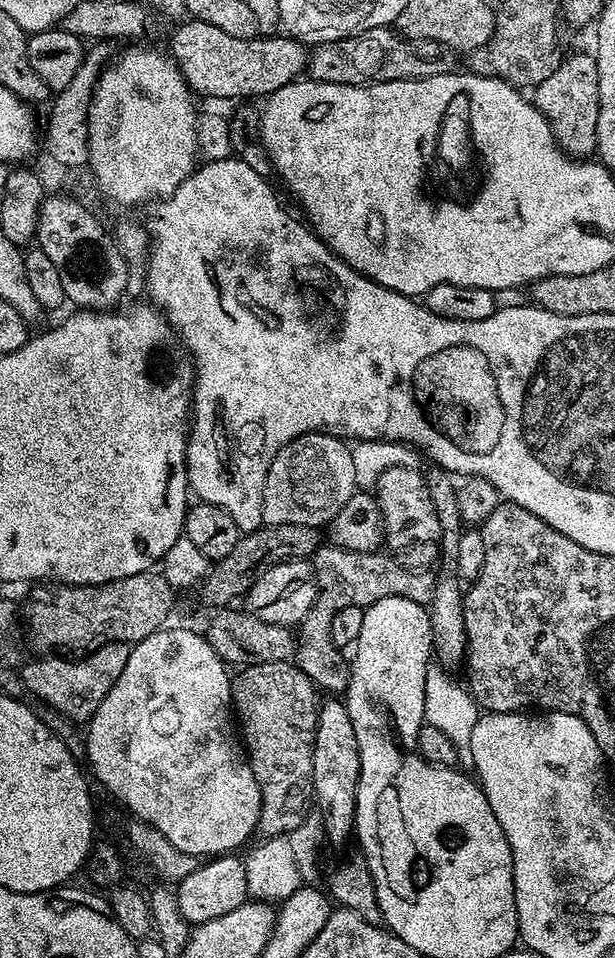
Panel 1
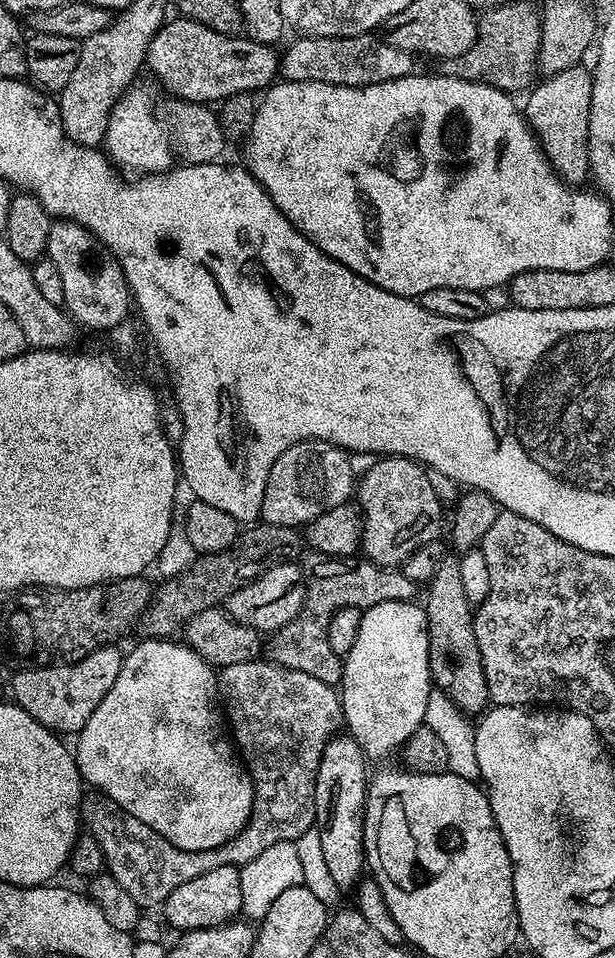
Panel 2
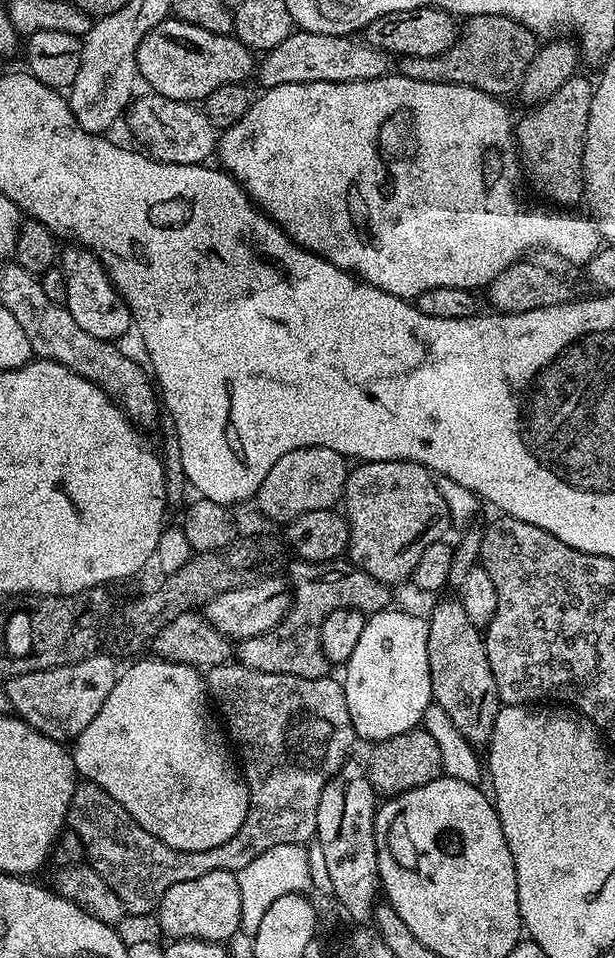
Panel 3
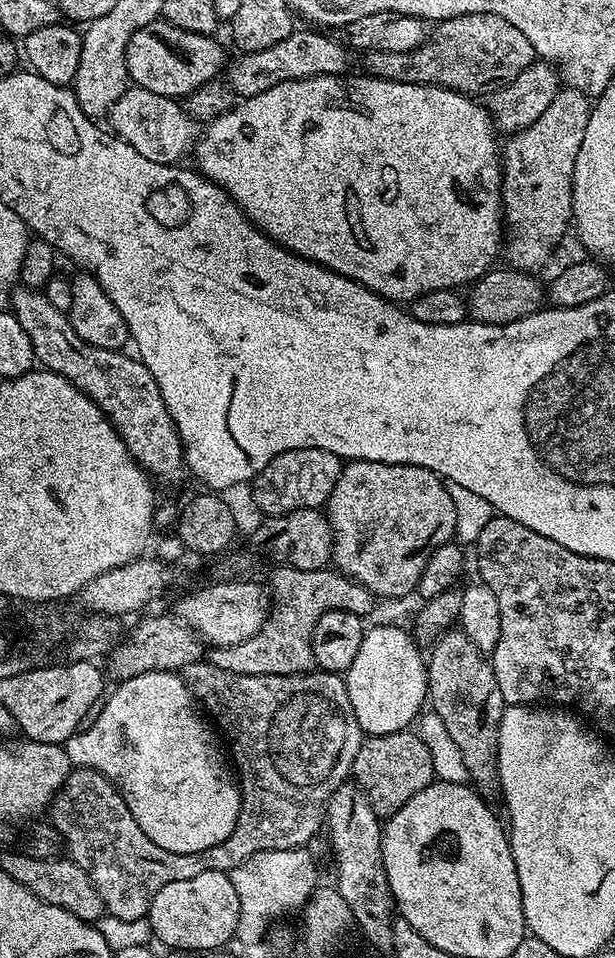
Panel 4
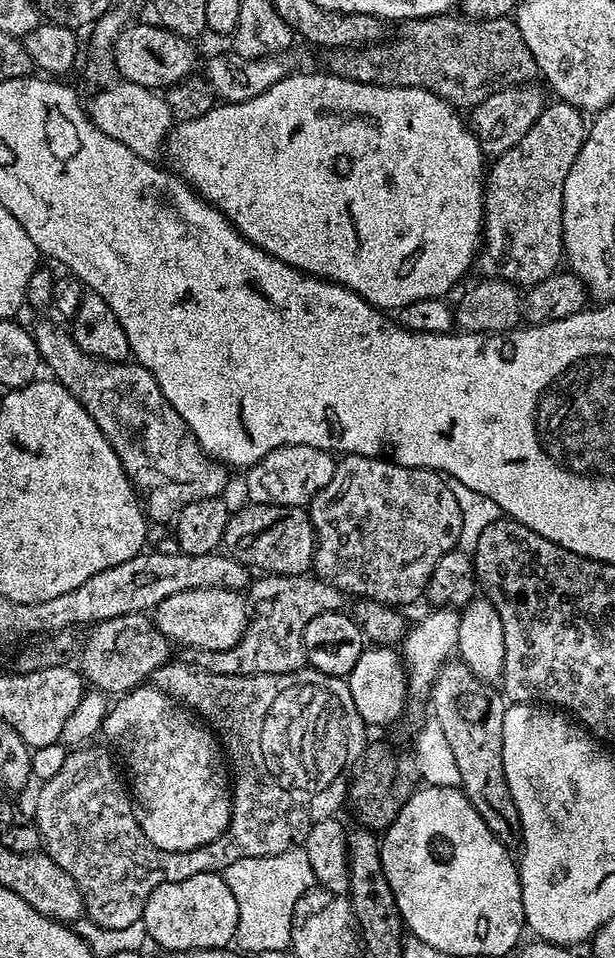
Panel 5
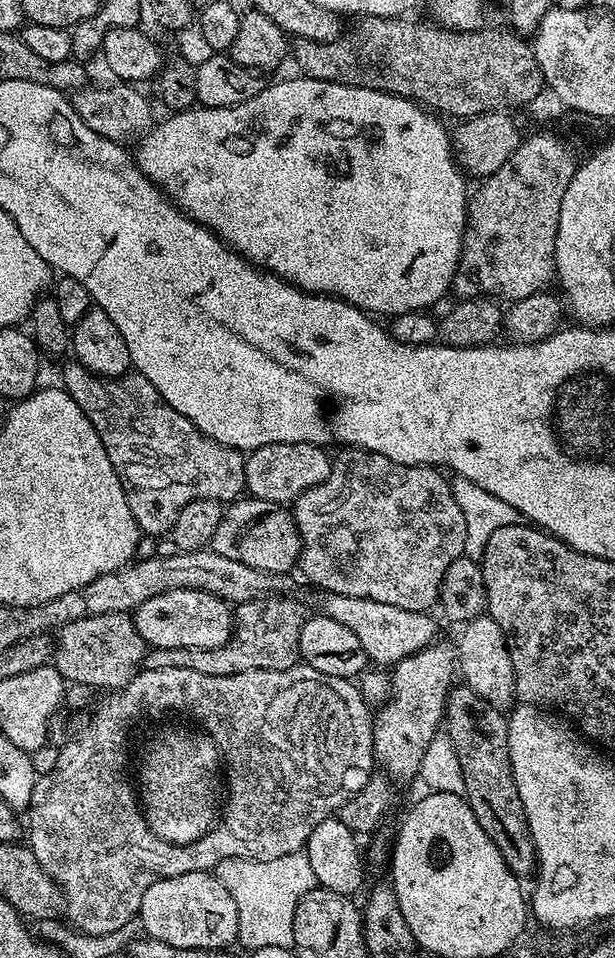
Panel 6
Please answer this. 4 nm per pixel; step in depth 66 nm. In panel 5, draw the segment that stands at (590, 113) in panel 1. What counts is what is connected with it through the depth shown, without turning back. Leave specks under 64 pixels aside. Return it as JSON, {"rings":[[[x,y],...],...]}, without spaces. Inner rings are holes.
{"rings":[[[552,102],[526,130],[526,138],[518,146],[510,146],[506,154],[495,157],[496,164],[487,169],[484,185],[484,234],[478,253],[478,268],[488,278],[499,278],[527,290],[540,284],[550,274],[558,271],[564,256],[564,231],[562,230],[562,190],[574,158],[584,145],[586,116],[579,108],[563,102]]]}

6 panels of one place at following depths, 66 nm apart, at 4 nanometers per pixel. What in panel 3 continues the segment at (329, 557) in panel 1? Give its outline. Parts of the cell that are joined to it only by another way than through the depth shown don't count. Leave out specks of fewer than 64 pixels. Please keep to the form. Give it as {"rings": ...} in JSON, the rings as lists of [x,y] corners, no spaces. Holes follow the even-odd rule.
{"rings":[[[297,559],[295,563],[289,563],[286,568],[294,593],[288,612],[272,629],[239,641],[234,656],[243,668],[317,680],[330,672],[328,659],[322,652],[322,622],[326,622],[326,614],[334,614],[334,610],[343,608],[353,608],[365,614],[385,611],[391,605],[388,603],[392,600],[393,589],[351,562],[345,563],[345,568],[340,562],[315,564]]]}

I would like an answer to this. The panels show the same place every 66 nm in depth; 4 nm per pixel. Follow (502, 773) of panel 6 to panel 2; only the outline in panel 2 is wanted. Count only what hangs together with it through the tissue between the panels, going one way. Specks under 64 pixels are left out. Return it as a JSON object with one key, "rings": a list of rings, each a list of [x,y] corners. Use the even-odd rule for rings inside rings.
{"rings":[[[445,555],[438,574],[426,585],[428,601],[423,601],[424,613],[428,615],[428,665],[432,671],[433,685],[445,692],[461,712],[476,718],[489,707],[486,690],[486,674],[482,670],[482,654],[474,638],[472,617],[474,608],[466,598],[462,586],[462,574],[457,557]]]}

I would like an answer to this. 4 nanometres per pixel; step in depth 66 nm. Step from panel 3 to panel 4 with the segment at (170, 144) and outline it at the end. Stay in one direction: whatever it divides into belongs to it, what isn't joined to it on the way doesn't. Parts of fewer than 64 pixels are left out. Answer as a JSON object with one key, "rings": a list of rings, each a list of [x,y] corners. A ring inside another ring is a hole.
{"rings":[[[130,86],[114,102],[106,117],[111,131],[125,140],[138,154],[150,158],[150,162],[179,165],[184,155],[195,149],[198,139],[198,124],[184,112],[184,105],[179,99],[162,94],[154,94],[145,88]]]}

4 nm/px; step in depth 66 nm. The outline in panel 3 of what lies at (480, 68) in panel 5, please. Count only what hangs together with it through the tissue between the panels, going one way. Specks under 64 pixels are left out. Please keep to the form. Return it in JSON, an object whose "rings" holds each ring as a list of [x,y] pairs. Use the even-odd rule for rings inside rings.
{"rings":[[[494,14],[469,16],[463,21],[450,50],[430,58],[401,56],[398,72],[406,78],[422,82],[461,84],[504,98],[507,92],[515,93],[519,89],[526,66],[530,66],[532,53],[537,47],[537,37],[533,36],[531,30],[510,18]]]}

